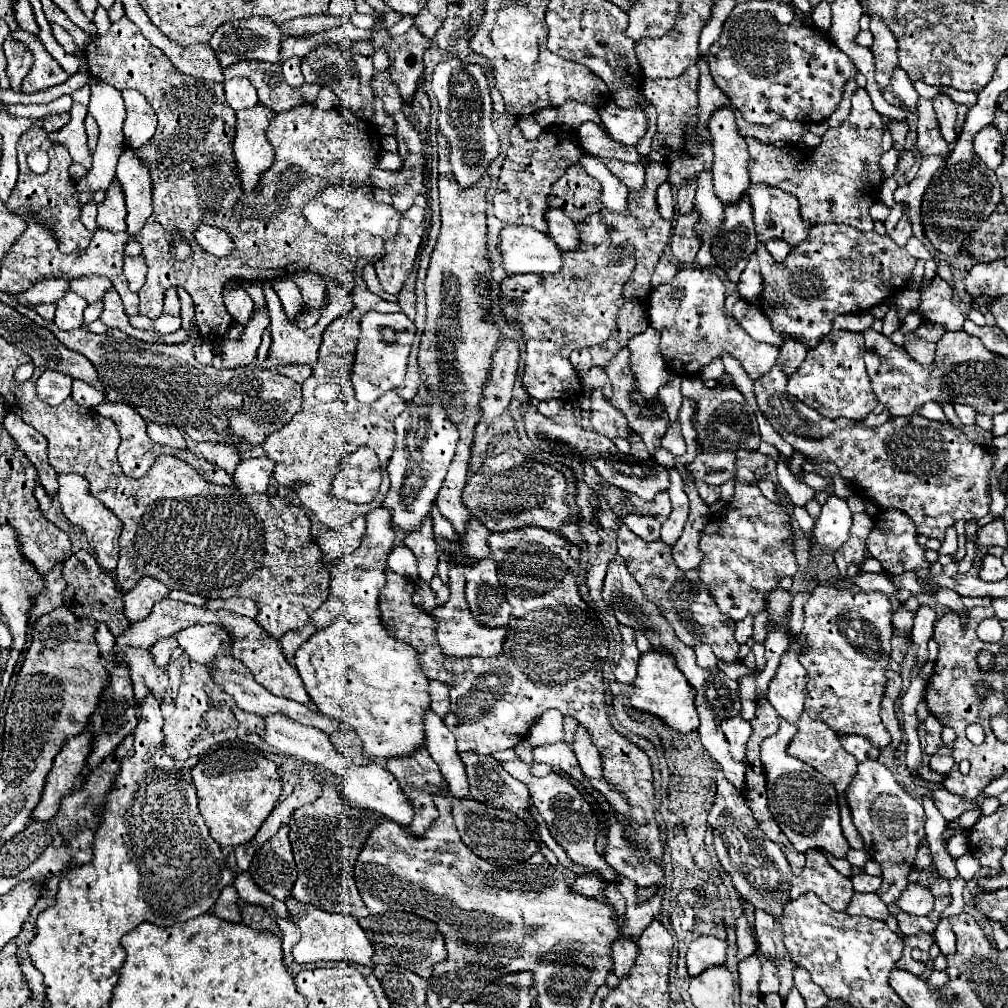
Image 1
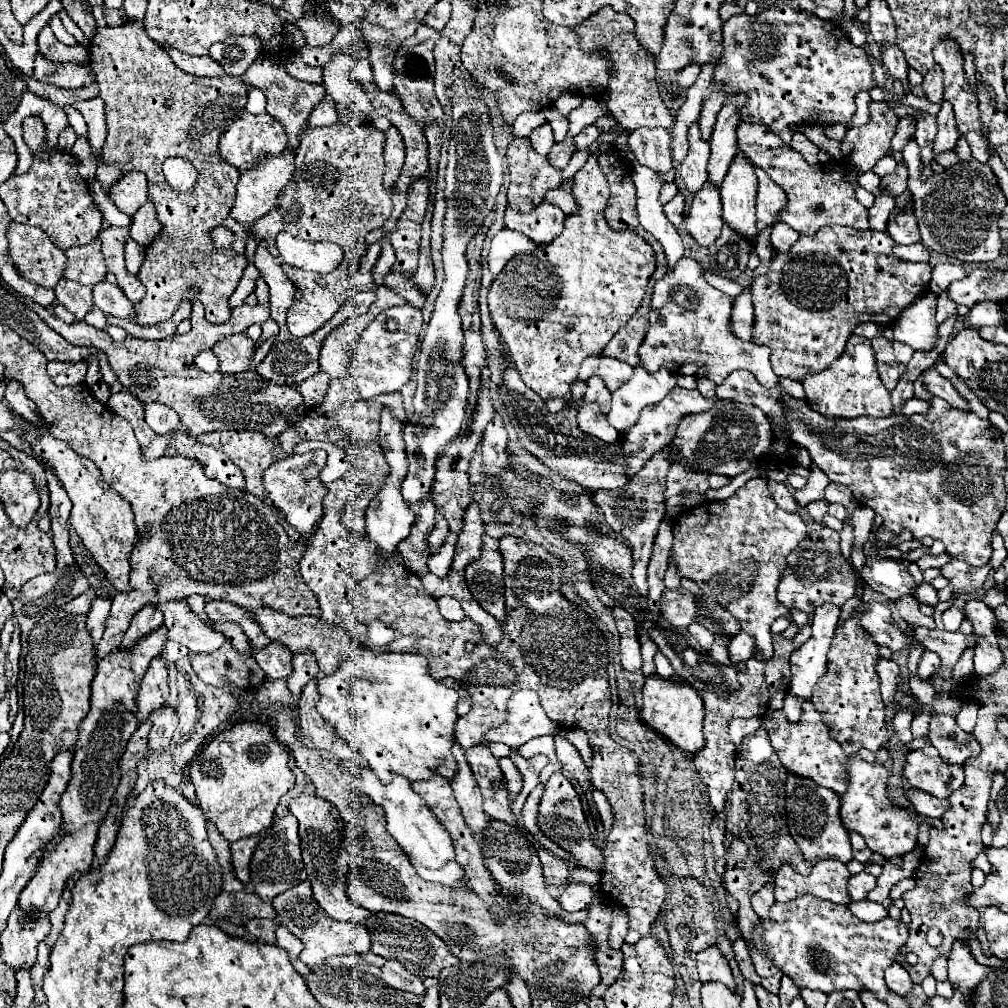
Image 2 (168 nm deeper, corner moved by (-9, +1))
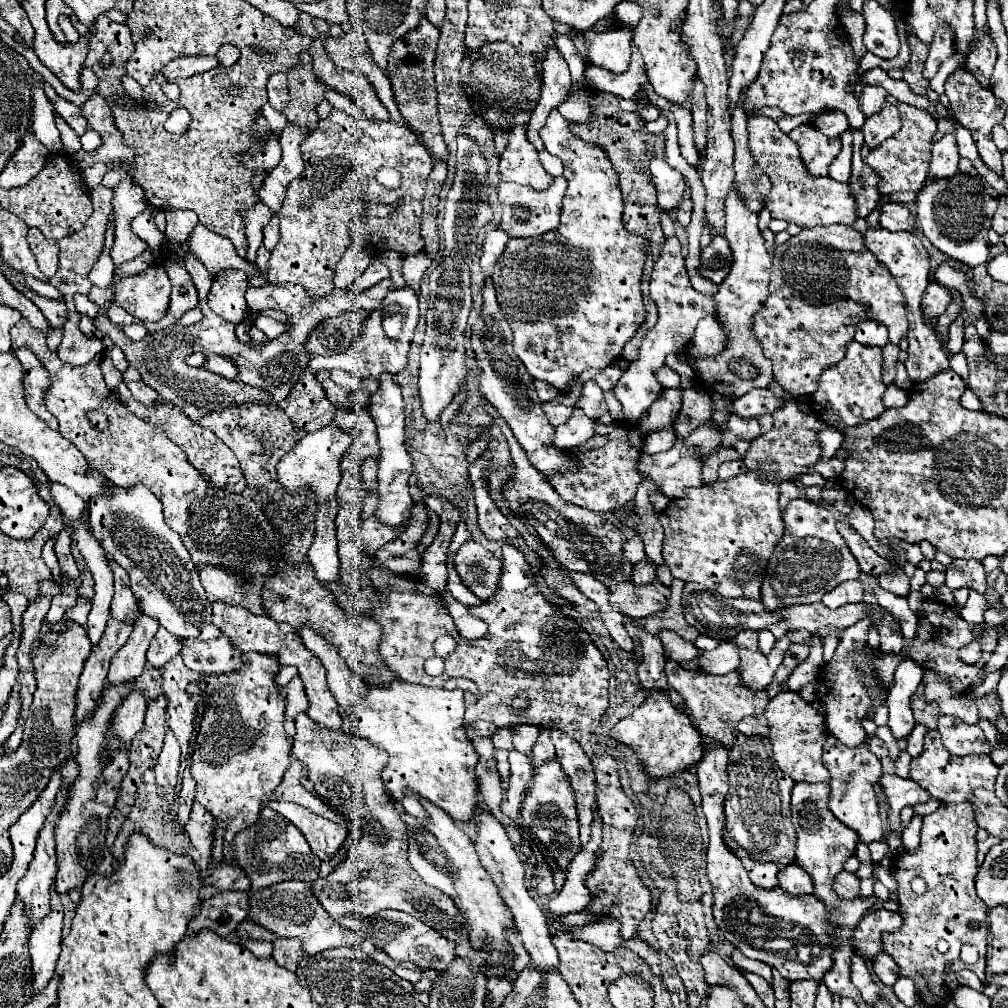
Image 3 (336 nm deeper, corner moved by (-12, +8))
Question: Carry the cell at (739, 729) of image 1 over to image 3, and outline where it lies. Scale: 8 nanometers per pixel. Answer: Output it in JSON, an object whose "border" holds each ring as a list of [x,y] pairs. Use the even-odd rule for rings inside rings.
{"border":[[[756,715],[756,717],[744,717],[740,723],[738,723],[738,731],[748,735],[748,737],[769,737],[770,725],[768,721],[764,719],[764,715]]]}

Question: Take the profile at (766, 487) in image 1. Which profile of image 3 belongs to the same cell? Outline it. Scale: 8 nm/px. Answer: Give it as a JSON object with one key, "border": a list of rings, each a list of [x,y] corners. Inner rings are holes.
{"border":[[[786,481],[780,485],[780,509],[786,509],[792,499],[800,497],[800,489],[794,481]]]}

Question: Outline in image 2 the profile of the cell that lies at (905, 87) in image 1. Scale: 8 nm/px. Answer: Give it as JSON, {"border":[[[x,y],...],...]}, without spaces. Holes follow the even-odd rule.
{"border":[[[897,46],[883,48],[883,64],[893,78],[897,78],[905,88],[909,86],[909,64]]]}

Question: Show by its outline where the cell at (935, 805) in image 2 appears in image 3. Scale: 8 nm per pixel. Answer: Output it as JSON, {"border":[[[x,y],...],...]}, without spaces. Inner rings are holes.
{"border":[[[882,773],[880,781],[878,781],[880,789],[884,791],[888,803],[890,803],[890,813],[888,813],[888,831],[890,833],[900,833],[902,825],[900,825],[900,811],[906,805],[916,805],[916,803],[924,803],[930,799],[928,791],[924,793],[924,789],[912,781],[912,779],[902,779],[898,775],[888,775]]]}

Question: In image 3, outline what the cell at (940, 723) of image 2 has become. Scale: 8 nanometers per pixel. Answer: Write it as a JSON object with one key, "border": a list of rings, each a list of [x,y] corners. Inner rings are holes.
{"border":[[[942,717],[938,721],[938,731],[942,735],[944,747],[952,755],[972,755],[990,753],[992,747],[978,725],[966,725],[956,717]]]}

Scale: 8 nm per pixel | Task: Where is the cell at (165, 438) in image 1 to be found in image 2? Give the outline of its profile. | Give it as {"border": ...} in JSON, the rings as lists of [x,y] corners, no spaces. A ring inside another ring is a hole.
{"border":[[[157,402],[145,404],[145,422],[161,436],[173,430],[179,430],[179,424],[181,424],[179,416],[169,406],[163,406]]]}

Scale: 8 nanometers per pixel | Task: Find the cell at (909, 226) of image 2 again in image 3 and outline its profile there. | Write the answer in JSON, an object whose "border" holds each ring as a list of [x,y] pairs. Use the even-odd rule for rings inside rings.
{"border":[[[884,203],[880,207],[880,227],[888,231],[914,231],[914,217],[906,205]]]}

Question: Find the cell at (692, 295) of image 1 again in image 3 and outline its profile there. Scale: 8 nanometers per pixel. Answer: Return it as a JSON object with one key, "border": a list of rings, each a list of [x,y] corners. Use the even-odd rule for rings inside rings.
{"border":[[[666,237],[666,241],[660,247],[660,257],[654,263],[652,277],[650,277],[650,295],[652,295],[654,303],[658,305],[658,313],[660,313],[658,323],[642,339],[638,359],[630,363],[628,371],[622,375],[622,379],[612,389],[624,407],[624,419],[632,421],[632,423],[636,423],[640,419],[640,415],[652,405],[652,401],[656,401],[656,397],[660,397],[660,393],[662,393],[662,387],[656,381],[654,371],[664,367],[664,359],[668,353],[674,353],[674,355],[684,353],[690,345],[696,323],[702,317],[712,315],[716,311],[714,297],[706,297],[690,285],[686,265],[684,265],[682,245],[676,237]]]}

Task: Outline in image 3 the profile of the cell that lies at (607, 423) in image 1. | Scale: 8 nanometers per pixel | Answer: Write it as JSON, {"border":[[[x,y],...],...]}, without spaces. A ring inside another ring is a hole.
{"border":[[[574,409],[572,417],[564,425],[556,427],[552,441],[558,449],[576,447],[576,445],[582,445],[594,437],[594,427],[596,427],[594,419],[584,417],[582,409]]]}

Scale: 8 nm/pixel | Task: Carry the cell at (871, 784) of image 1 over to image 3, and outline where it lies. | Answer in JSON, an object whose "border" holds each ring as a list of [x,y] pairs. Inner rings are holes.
{"border":[[[828,737],[824,743],[822,753],[824,767],[830,773],[830,795],[828,795],[828,809],[834,813],[836,819],[840,819],[846,827],[854,829],[862,843],[872,843],[882,839],[882,819],[878,813],[878,801],[876,801],[876,783],[882,775],[880,759],[868,749],[868,739],[864,739],[864,745],[858,745],[856,749],[848,749],[846,745],[840,745],[836,737]]]}

